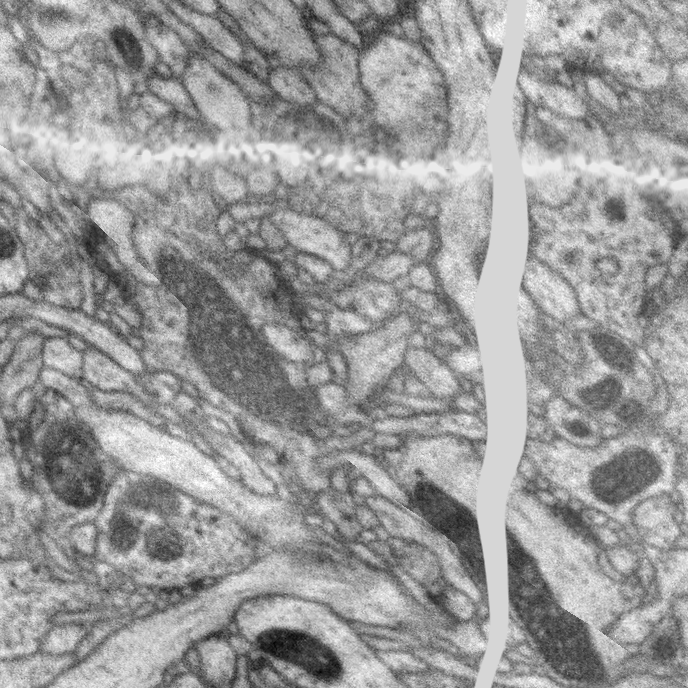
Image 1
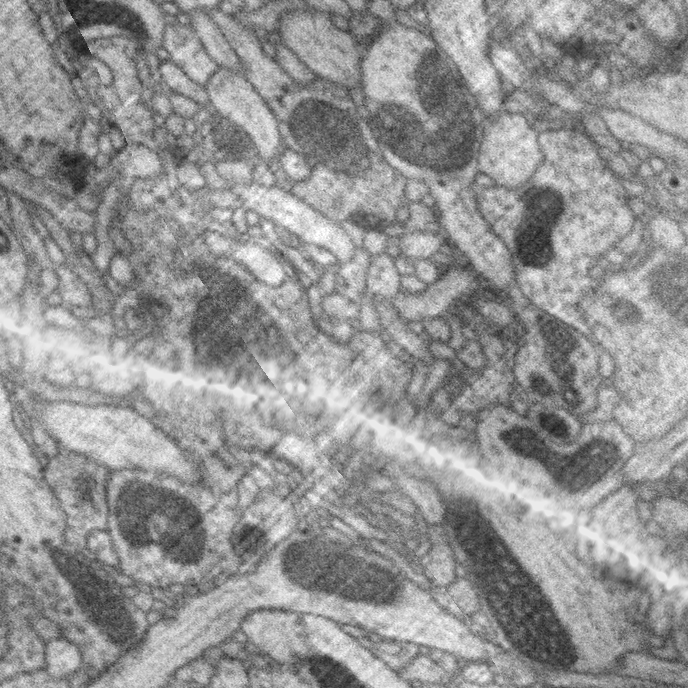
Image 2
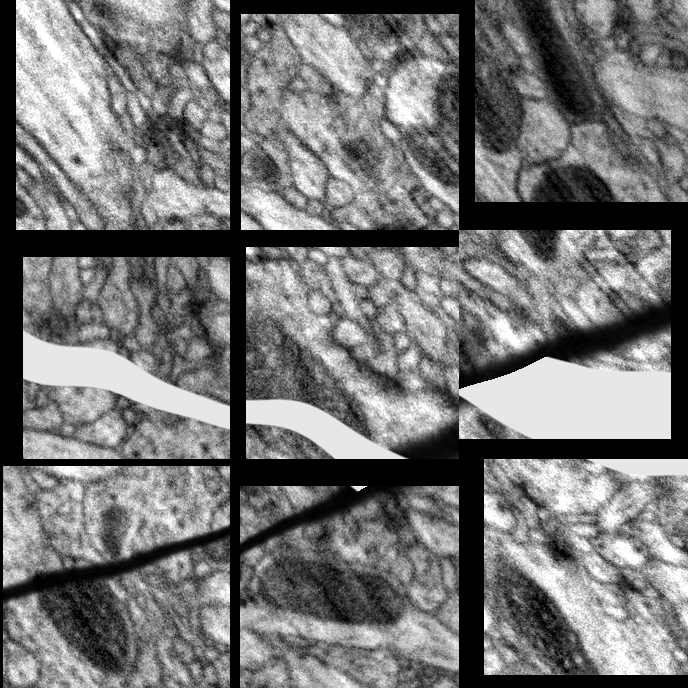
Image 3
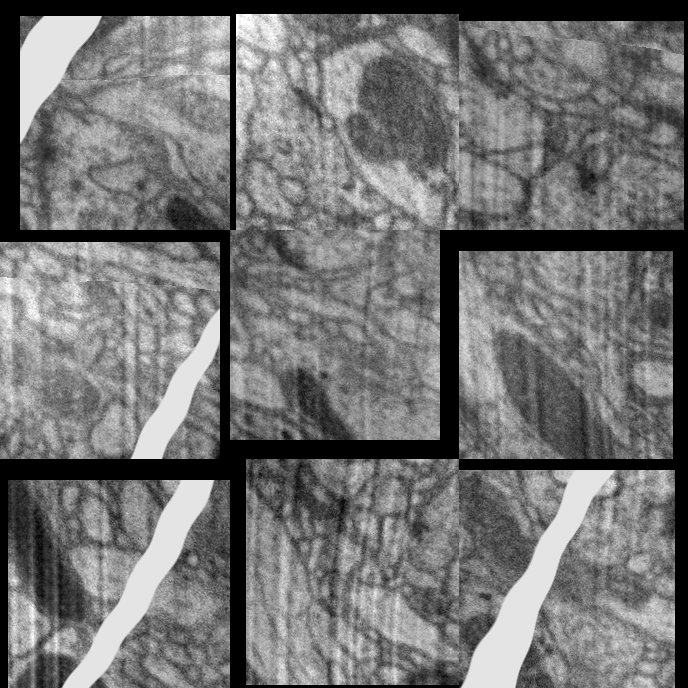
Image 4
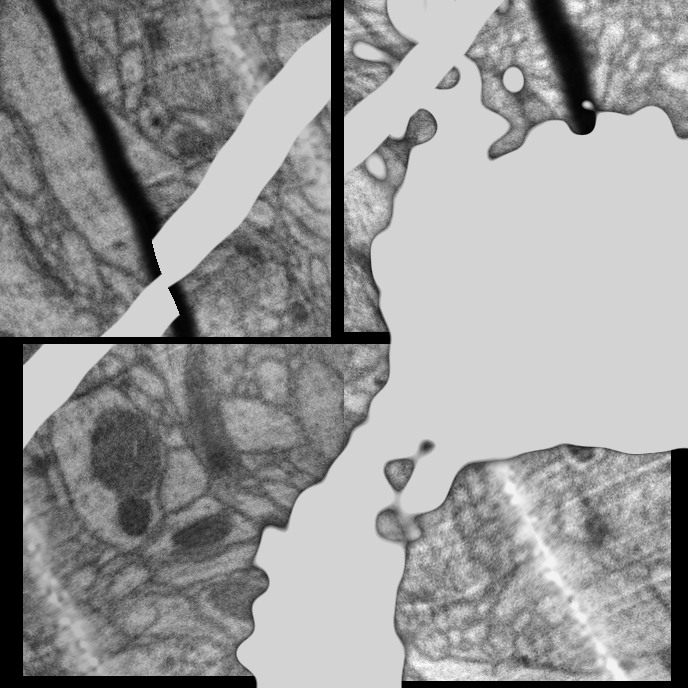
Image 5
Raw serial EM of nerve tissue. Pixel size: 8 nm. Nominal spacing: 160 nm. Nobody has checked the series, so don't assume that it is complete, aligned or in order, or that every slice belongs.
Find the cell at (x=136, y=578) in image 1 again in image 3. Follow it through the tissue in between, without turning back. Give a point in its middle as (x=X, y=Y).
(x=152, y=521)

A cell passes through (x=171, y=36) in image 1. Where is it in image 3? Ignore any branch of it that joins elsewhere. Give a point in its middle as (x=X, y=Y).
(x=221, y=68)

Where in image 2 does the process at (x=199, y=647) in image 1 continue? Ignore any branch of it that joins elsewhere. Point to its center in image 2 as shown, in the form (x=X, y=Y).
(x=230, y=680)

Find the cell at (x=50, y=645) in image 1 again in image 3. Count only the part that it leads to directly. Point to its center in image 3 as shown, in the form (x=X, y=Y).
(x=22, y=668)

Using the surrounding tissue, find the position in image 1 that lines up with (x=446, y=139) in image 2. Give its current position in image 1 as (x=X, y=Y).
(x=425, y=149)

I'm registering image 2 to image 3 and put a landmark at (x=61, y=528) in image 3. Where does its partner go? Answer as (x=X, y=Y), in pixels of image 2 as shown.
(x=74, y=503)

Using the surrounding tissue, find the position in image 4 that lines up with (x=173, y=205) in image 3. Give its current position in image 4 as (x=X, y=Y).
(x=339, y=656)

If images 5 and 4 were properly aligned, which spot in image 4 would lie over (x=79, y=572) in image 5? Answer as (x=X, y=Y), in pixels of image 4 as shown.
(x=374, y=216)

